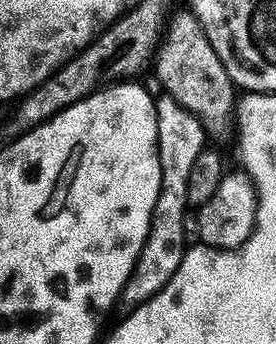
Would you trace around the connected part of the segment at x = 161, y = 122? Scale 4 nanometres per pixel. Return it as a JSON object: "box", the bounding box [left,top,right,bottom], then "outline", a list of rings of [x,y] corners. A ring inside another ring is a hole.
{"box":[121,96,207,306],"outline":[[[159,96],[154,102],[154,110],[158,116],[158,154],[162,178],[160,179],[160,195],[156,199],[154,214],[150,220],[150,234],[146,236],[144,247],[134,264],[128,283],[122,288],[121,300],[130,301],[131,306],[143,305],[148,298],[156,295],[166,286],[168,279],[176,275],[176,267],[184,259],[188,248],[186,241],[186,209],[188,210],[188,174],[192,172],[192,163],[196,163],[196,155],[207,148],[206,133],[203,122],[184,108],[172,96]]]}

